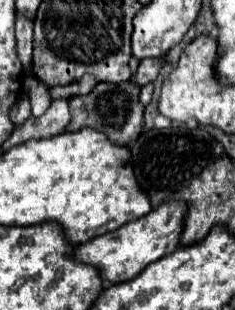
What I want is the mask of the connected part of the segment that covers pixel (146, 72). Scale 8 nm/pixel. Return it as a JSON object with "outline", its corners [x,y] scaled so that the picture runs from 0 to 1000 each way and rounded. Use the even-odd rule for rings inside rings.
{"outline":[[[672,184],[672,190],[604,190],[596,197],[596,216],[587,216],[587,229],[579,229],[579,242],[562,255],[604,281],[604,274],[621,274],[621,268],[638,268],[638,261],[664,255],[664,242],[689,223],[689,210],[698,210],[698,184]]]}

